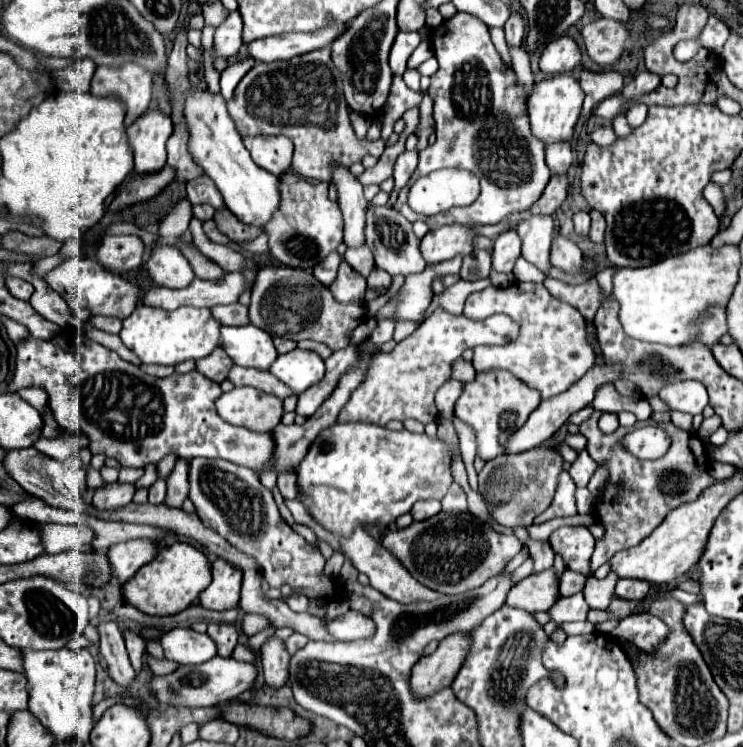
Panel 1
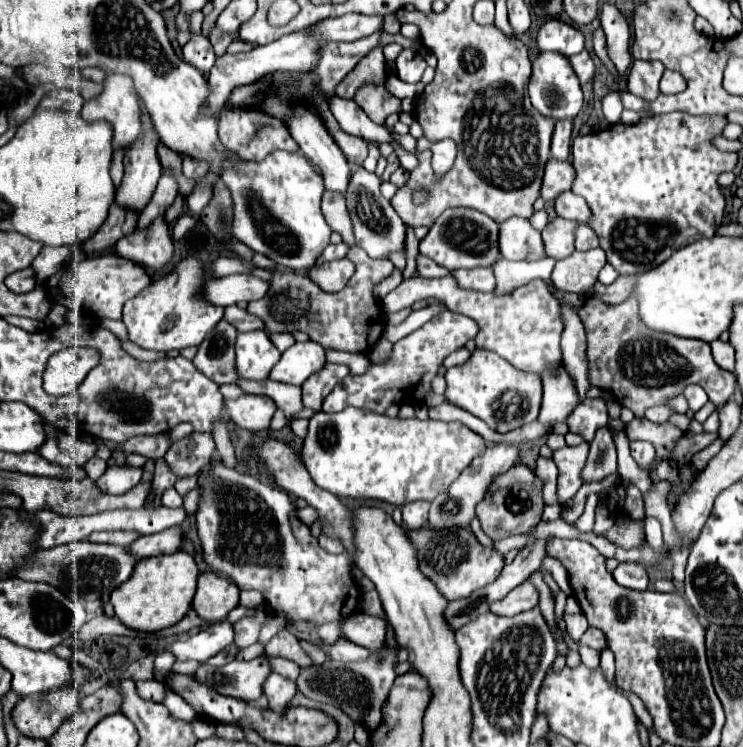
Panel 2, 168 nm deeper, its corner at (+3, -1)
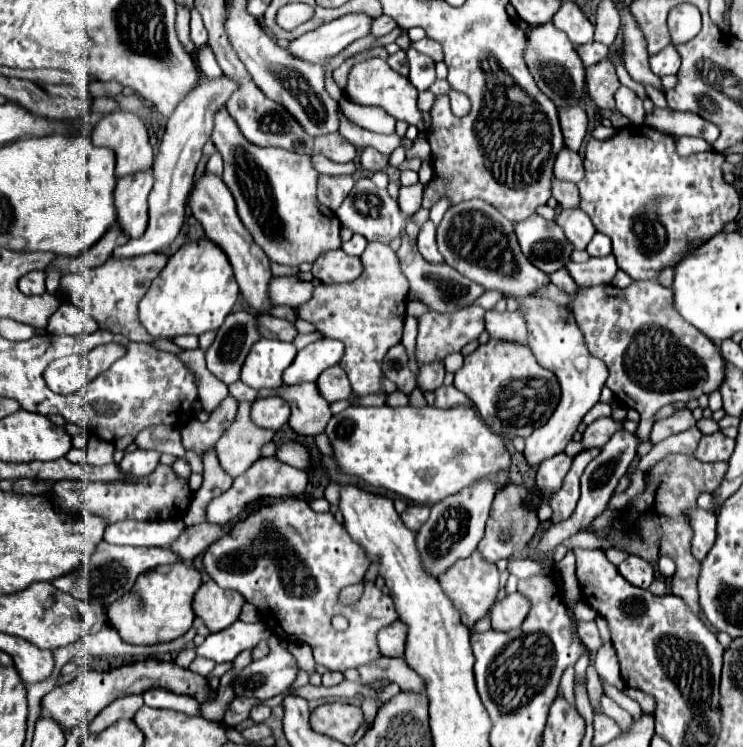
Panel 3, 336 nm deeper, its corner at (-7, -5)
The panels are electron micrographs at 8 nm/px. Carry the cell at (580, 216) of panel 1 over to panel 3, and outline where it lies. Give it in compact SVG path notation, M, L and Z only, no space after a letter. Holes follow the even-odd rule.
M596 233L592 237L592 241L586 245L586 251L592 255L592 257L604 257L604 255L610 255L612 253L612 245L610 245L610 239L602 233Z

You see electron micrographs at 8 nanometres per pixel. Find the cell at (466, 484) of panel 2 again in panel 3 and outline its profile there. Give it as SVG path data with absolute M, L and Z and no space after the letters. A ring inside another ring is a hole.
M480 479L474 485L466 487L464 491L440 501L432 507L428 521L416 533L416 549L420 553L422 567L424 567L424 571L428 571L430 577L438 579L456 561L466 559L476 551L478 541L484 537L484 525L486 525L496 489L498 489L498 485L494 479Z

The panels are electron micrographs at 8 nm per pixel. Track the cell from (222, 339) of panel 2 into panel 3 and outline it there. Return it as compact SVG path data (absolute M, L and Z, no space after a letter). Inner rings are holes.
M248 311L230 313L224 325L218 329L214 343L206 349L208 369L226 385L240 379L240 367L250 347L260 341L256 315Z

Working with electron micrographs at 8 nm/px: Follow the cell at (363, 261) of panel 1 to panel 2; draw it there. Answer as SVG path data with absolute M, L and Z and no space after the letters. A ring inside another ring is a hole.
M324 191L324 197L322 197L322 213L324 213L328 225L342 235L344 243L350 249L356 247L354 231L352 231L352 221L350 221L350 215L348 215L344 197L338 195L338 193L332 193L332 191Z

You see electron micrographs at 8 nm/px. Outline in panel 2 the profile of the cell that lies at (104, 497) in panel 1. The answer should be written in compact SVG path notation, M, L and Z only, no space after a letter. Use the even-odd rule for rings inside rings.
M108 467L106 473L96 481L96 487L110 495L122 495L140 483L142 469L134 467Z

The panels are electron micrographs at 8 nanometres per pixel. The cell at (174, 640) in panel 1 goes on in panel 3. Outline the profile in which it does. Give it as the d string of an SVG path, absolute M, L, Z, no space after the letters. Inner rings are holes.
M236 621L230 627L212 633L206 641L196 647L196 653L208 657L216 663L230 663L240 651L254 649L262 639L268 639L272 631L264 623L244 623Z

